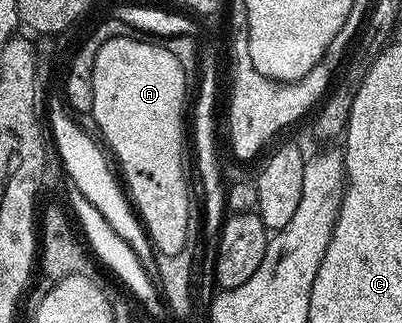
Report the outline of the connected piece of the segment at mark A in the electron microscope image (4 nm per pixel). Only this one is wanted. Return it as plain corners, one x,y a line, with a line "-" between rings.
154,40
111,41
111,45
99,53
99,66
93,67
93,107
90,112
97,115
102,140
107,140
106,148
115,157
123,157
123,169
127,169
123,181
130,189
135,189
137,207
143,209
143,216
151,225
158,251
164,250
169,255
183,245
183,232
187,229
187,205
191,201
187,195
184,155
179,150
179,137
185,132
187,100
189,93
181,91
179,68
173,67
173,59
166,57
163,46

